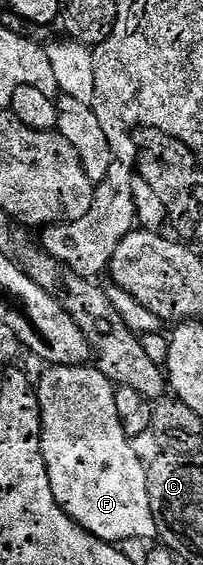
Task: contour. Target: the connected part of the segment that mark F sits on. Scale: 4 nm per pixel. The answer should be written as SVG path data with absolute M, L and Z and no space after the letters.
M54 365L46 368L40 379L37 379L37 394L39 396L39 404L41 405L41 441L43 442L43 456L45 457L45 465L49 473L49 481L53 489L53 497L57 497L57 501L61 505L64 513L71 518L79 527L84 527L93 537L104 539L106 543L112 545L123 545L126 539L155 539L158 536L157 521L153 521L153 509L149 505L149 489L147 488L147 467L145 463L139 460L139 455L135 452L132 436L125 433L125 429L121 425L121 417L117 417L117 401L115 400L114 383L109 381L109 377L105 377L105 373L101 373L99 368L94 365L84 365L81 367L57 367Z

